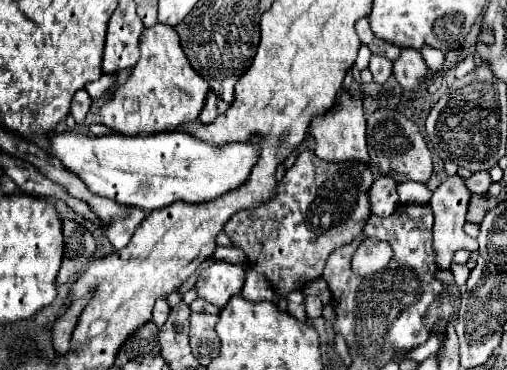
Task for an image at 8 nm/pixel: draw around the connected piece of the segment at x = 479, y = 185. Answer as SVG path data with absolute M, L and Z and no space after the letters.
M473 173L467 179L467 189L471 189L471 193L477 193L477 195L485 195L489 185L491 185L489 173Z

